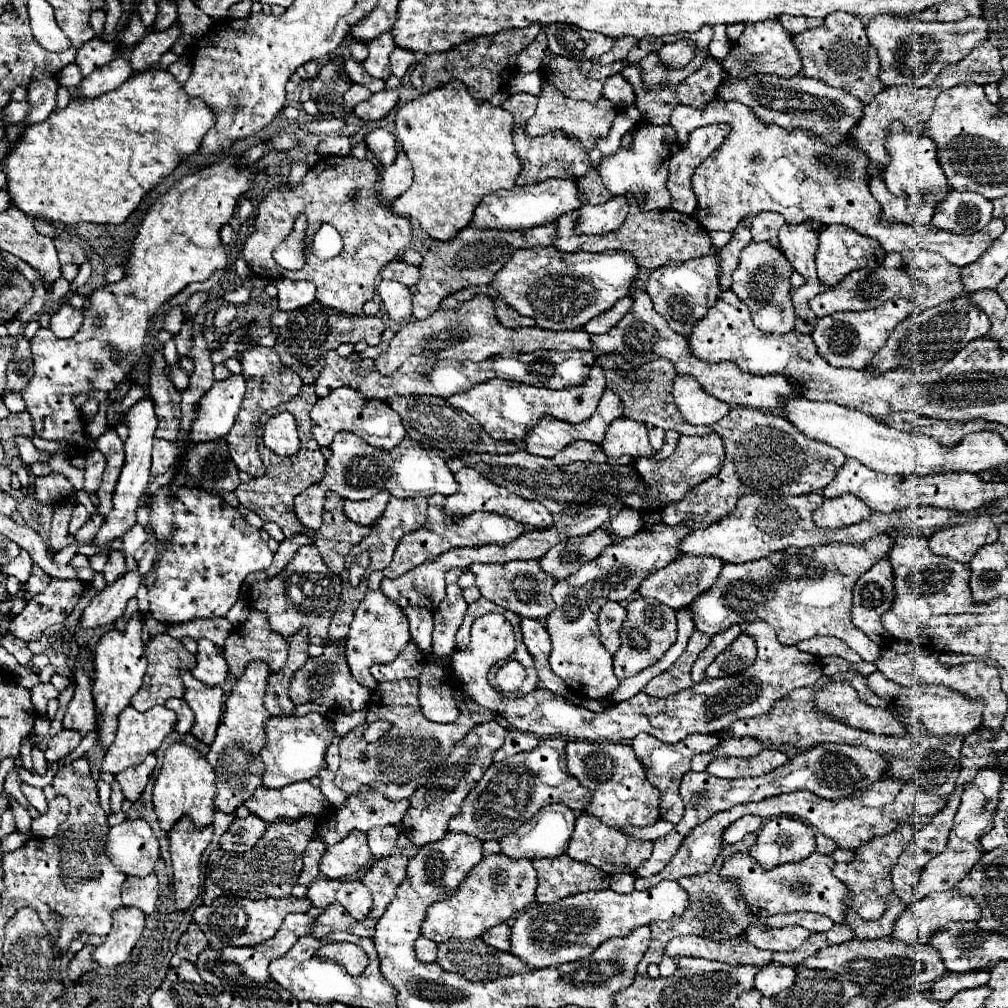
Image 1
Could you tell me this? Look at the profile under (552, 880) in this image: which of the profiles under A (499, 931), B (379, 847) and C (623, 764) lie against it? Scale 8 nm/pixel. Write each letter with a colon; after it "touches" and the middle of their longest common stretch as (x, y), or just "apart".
A: apart
B: apart
C: apart

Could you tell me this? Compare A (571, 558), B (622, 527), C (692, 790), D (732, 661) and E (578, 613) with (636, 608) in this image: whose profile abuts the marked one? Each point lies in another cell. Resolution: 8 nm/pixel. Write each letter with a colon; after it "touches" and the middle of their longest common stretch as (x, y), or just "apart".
A: apart
B: apart
C: apart
D: apart
E: touches (613, 669)

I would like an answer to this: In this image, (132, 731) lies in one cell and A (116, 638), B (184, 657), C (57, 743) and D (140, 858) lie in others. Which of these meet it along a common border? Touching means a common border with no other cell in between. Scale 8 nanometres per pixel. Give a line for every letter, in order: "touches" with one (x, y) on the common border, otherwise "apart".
A: touches (116, 726)
B: touches (147, 709)
C: apart
D: apart

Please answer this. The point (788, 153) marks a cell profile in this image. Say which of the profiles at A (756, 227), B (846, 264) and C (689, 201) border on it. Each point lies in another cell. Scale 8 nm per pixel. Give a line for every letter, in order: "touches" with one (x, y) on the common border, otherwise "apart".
A: touches (770, 211)
B: touches (860, 233)
C: touches (709, 155)

